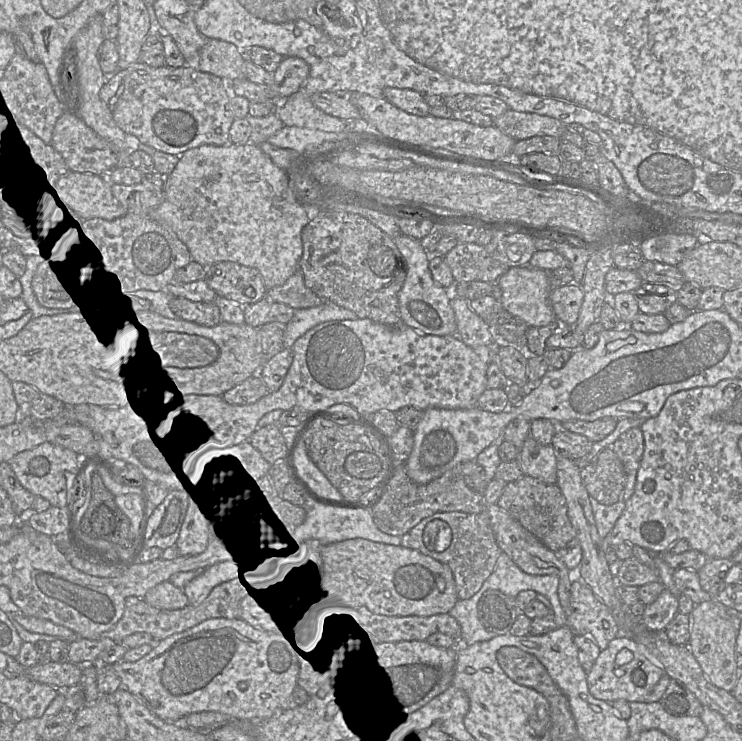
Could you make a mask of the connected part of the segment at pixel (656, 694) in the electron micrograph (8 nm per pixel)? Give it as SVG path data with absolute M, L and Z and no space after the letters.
M621 634L610 641L608 647L600 652L593 667L587 673L590 694L610 704L616 700L625 700L629 703L658 702L670 679L643 645L637 645L632 639Z

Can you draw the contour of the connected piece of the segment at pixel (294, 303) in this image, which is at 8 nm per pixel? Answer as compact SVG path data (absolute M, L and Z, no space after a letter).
M299 270L283 285L267 290L265 297L273 302L286 304L294 310L316 307L323 302L305 286L303 275Z

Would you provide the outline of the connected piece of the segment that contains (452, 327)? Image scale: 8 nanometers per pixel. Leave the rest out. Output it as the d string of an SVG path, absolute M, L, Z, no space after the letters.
M400 234L393 239L400 254L407 265L407 275L401 290L398 293L398 304L402 322L419 333L435 336L456 335L457 324L455 314L451 308L451 294L449 290L437 284L431 275L429 269L430 254L420 244L420 240L413 239L406 235Z

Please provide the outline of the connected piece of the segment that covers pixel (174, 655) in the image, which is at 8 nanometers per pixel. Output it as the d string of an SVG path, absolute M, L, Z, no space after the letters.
M211 618L205 620L183 632L173 634L161 641L155 641L155 646L150 653L136 662L121 661L110 666L122 681L122 687L127 689L156 716L168 723L181 723L184 718L192 713L215 711L229 716L233 720L268 719L286 709L294 708L294 691L302 683L303 656L296 635L258 629L246 622L243 618Z

